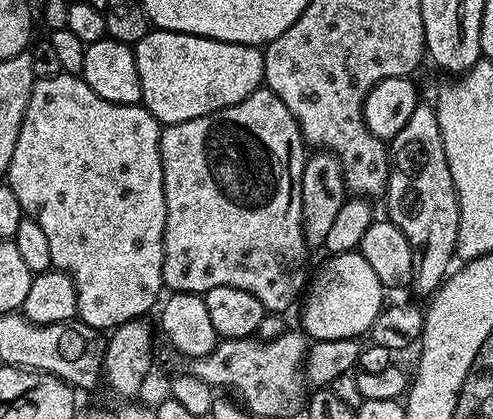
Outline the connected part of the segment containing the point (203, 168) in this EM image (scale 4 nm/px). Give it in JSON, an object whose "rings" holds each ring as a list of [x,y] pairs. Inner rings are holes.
{"rings":[[[261,86],[255,92],[242,98],[234,106],[226,106],[202,118],[190,118],[186,122],[165,124],[160,129],[160,157],[162,158],[162,182],[166,190],[166,230],[164,231],[164,257],[162,258],[162,278],[165,289],[172,292],[206,293],[218,286],[230,286],[246,290],[262,302],[265,313],[284,314],[292,303],[301,299],[310,272],[304,269],[310,249],[303,238],[302,222],[302,180],[306,159],[306,141],[295,118],[286,110],[282,98],[278,98],[269,88]]]}

